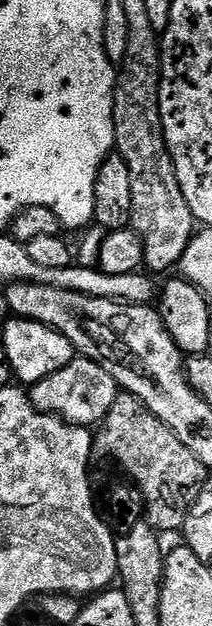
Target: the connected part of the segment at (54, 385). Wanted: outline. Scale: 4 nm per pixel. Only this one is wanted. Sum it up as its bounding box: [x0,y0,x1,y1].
[29,356,120,427]

